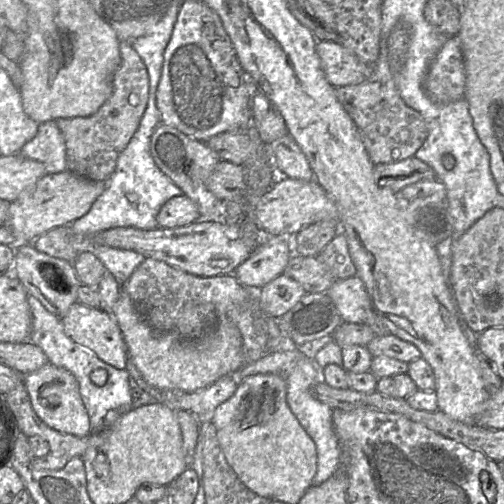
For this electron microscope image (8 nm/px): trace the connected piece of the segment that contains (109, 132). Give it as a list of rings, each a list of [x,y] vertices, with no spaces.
[[[120,41],[121,62],[116,70],[111,96],[94,114],[56,119],[66,144],[67,169],[81,177],[108,182],[119,154],[138,130],[148,101],[149,76],[147,69],[131,43]]]

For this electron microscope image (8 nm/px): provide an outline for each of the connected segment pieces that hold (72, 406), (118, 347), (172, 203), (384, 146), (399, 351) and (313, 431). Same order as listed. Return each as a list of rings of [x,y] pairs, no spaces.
[[[48,362],[38,370],[25,374],[23,382],[34,412],[46,425],[77,437],[91,434],[89,417],[80,395],[79,384],[71,372]]]
[[[75,302],[61,321],[65,334],[74,342],[89,348],[115,368],[126,367],[126,345],[111,312]]]
[[[186,195],[170,198],[157,214],[157,226],[176,228],[196,222],[199,218],[197,205]]]
[[[395,82],[384,83],[381,108],[375,119],[364,129],[361,138],[370,160],[374,164],[391,163],[414,156],[424,143],[428,129],[421,114],[409,107],[401,98]]]
[[[392,334],[375,336],[366,347],[373,357],[384,355],[408,364],[422,356],[415,345]]]
[[[287,344],[283,349],[266,353],[256,362],[243,365],[231,373],[239,384],[244,378],[254,374],[277,374],[282,376],[287,385],[287,403],[299,423],[310,435],[316,445],[317,471],[312,485],[320,485],[330,478],[341,464],[341,448],[333,427],[333,408],[316,399],[310,392],[312,386],[323,382],[322,368],[316,366],[314,359],[306,357],[297,345]]]

